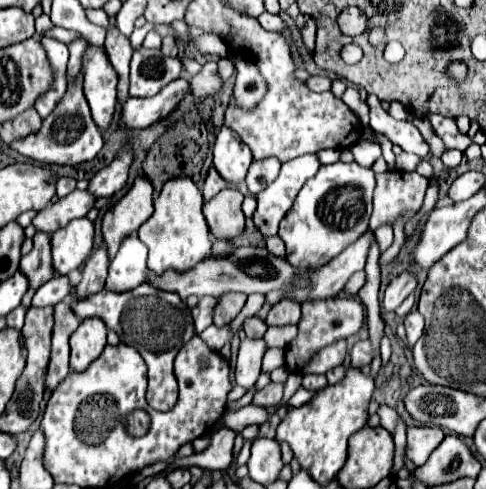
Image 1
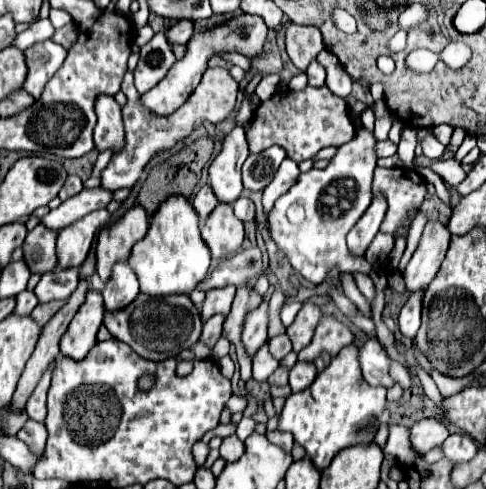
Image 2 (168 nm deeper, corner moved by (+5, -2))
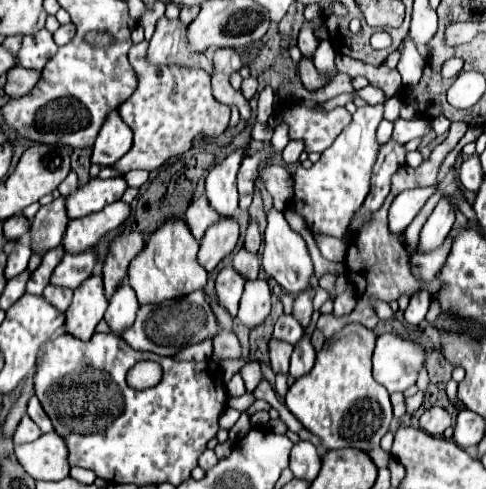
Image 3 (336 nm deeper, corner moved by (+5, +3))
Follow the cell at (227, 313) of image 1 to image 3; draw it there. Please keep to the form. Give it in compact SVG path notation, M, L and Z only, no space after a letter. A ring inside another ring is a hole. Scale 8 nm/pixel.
M211 340L201 342L201 344L193 344L183 348L179 354L173 356L175 360L193 360L193 362L201 362L201 360L209 360L211 358Z

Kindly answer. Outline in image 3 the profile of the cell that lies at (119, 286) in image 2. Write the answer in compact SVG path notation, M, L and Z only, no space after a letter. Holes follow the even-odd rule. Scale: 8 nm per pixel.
M123 282L123 286L119 286L119 290L115 292L115 298L111 298L109 308L105 312L105 320L111 332L121 336L123 330L127 330L135 322L137 310L139 310L139 302L135 298L135 292L127 282Z

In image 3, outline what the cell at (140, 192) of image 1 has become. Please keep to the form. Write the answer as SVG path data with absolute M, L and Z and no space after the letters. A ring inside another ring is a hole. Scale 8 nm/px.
M123 232L121 236L115 238L115 242L111 244L109 256L105 258L105 266L103 266L107 300L113 296L117 286L127 276L127 268L129 268L131 260L143 250L143 246L145 246L145 242L139 232Z

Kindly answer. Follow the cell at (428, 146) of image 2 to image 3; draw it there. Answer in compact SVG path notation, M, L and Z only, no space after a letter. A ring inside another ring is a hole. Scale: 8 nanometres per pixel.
M397 118L393 124L395 124L393 140L403 142L403 144L407 144L409 140L413 140L417 136L425 136L431 130L431 126L427 122L423 122L421 118L419 120L403 120L403 118Z

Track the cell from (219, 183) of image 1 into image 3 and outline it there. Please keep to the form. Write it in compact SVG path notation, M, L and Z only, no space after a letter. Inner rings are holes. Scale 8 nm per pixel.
M199 196L191 202L191 206L187 208L185 214L185 222L191 230L191 234L195 236L195 240L201 240L205 230L215 224L219 220L219 214L215 214L215 210L211 210L211 206L207 206L207 198Z

